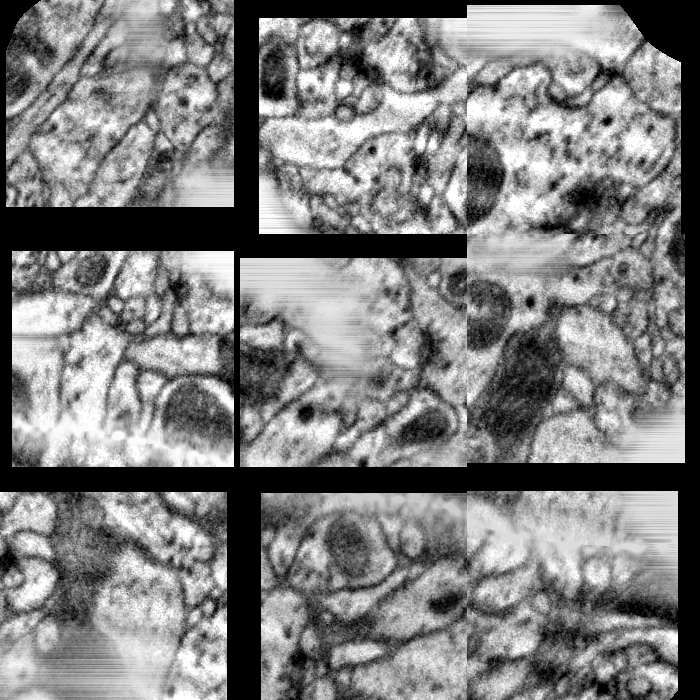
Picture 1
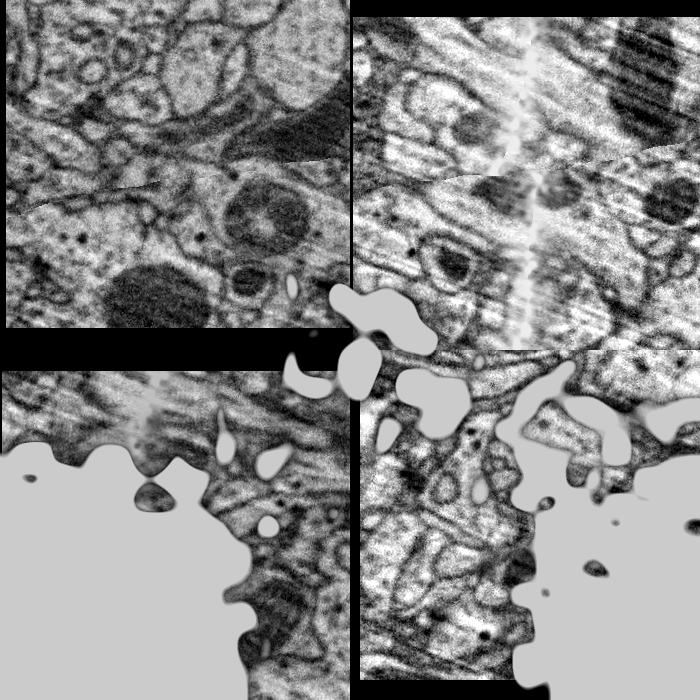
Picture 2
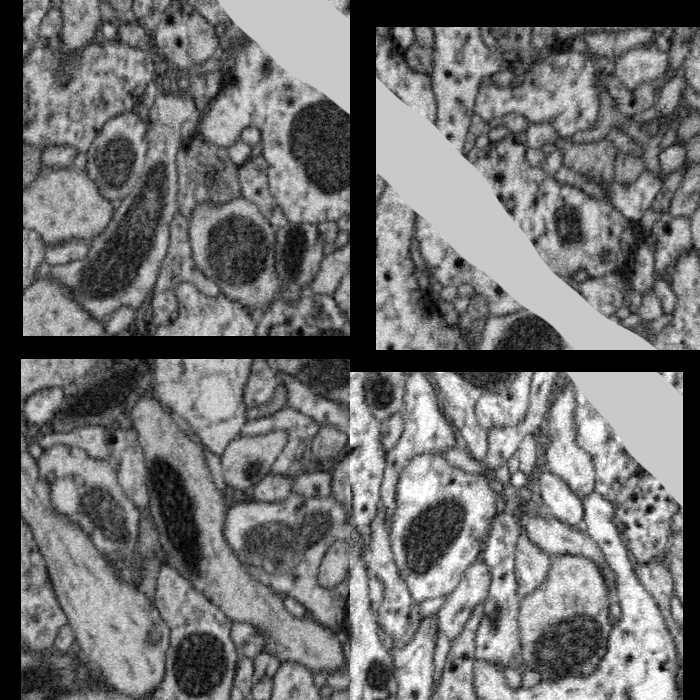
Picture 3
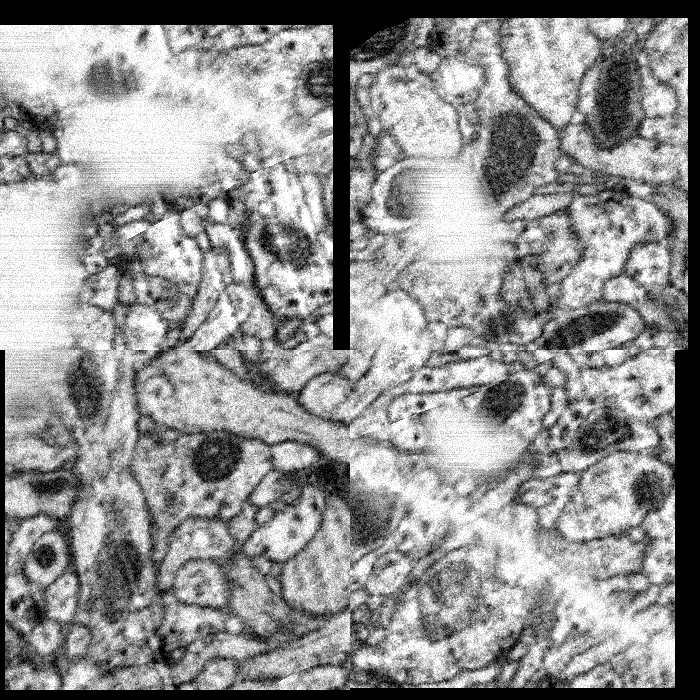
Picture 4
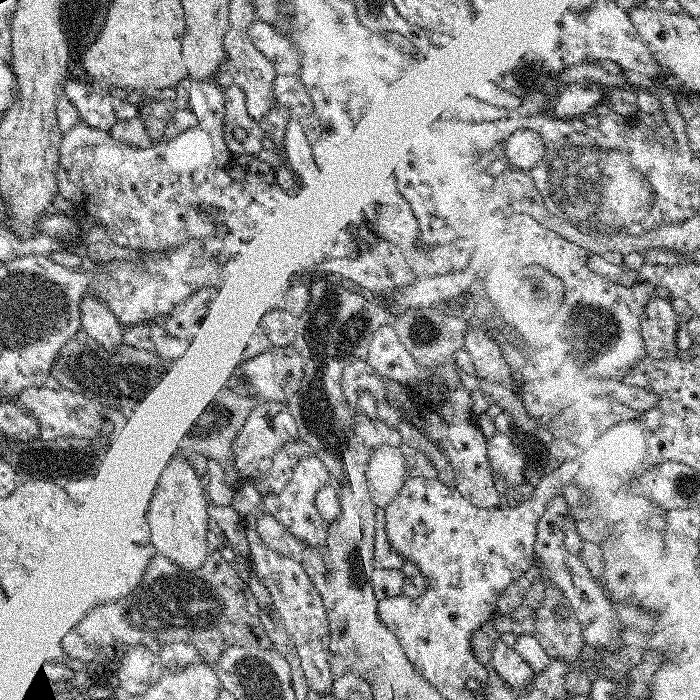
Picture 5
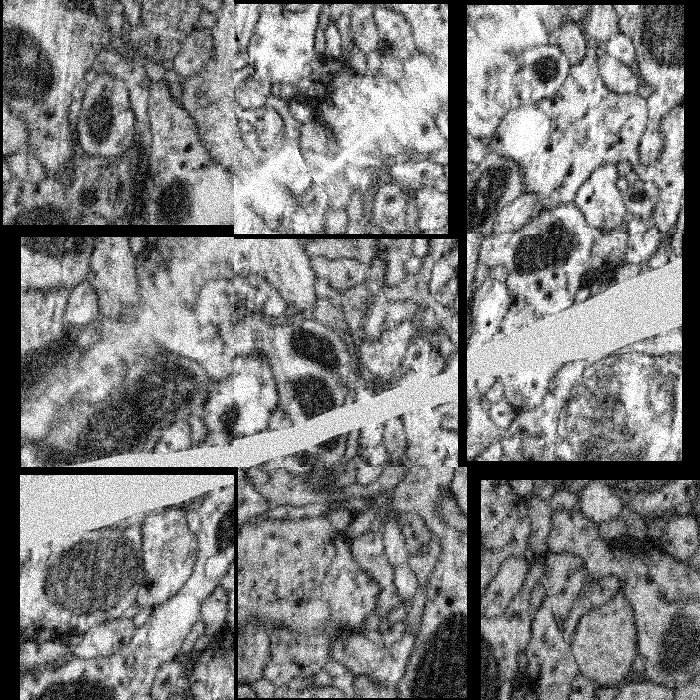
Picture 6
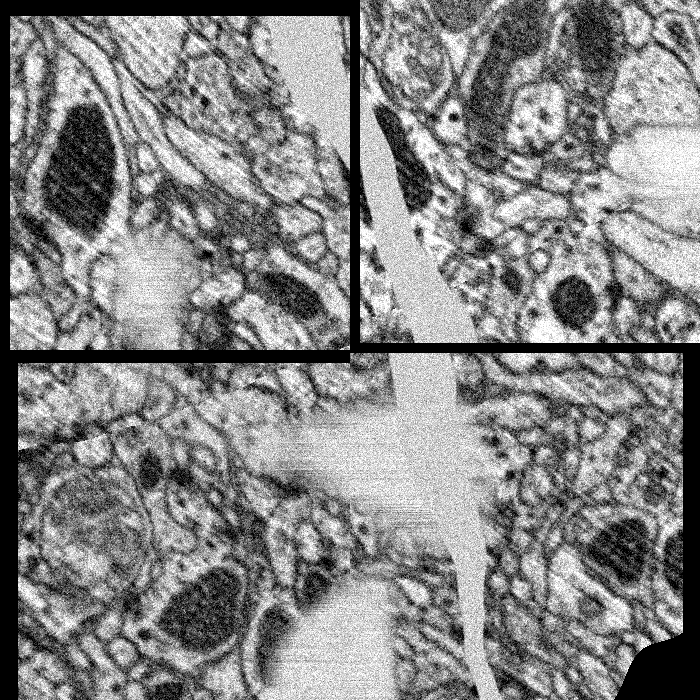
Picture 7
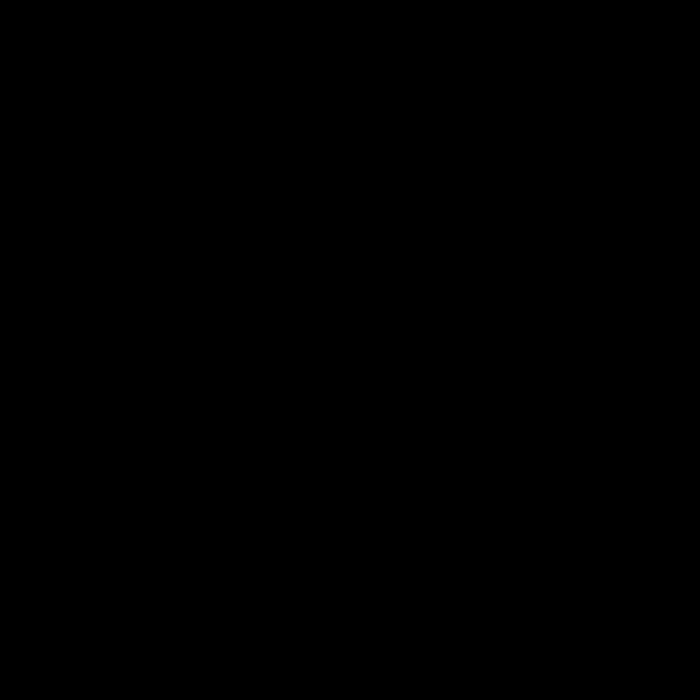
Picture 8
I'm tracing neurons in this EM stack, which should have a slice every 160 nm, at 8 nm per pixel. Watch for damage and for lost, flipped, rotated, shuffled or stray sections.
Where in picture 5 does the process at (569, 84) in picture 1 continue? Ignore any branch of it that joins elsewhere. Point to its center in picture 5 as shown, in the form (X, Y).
(507, 663)

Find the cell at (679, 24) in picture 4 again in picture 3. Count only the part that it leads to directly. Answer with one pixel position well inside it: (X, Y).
(84, 490)

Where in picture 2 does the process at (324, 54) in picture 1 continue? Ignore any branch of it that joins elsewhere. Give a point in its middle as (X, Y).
(455, 560)

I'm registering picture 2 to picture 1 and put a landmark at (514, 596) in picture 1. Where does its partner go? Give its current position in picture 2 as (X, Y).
(421, 114)

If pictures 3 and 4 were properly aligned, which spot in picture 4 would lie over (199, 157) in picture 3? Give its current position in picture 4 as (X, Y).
(428, 282)

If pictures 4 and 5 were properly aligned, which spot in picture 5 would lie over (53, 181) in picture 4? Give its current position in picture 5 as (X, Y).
(551, 594)

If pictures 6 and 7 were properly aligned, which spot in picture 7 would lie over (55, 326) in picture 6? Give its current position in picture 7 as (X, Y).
(621, 124)

